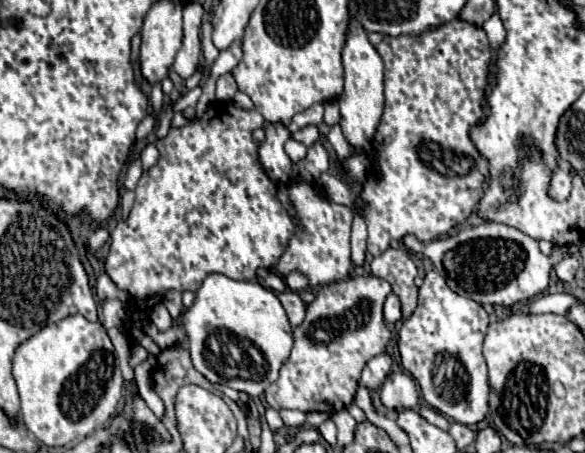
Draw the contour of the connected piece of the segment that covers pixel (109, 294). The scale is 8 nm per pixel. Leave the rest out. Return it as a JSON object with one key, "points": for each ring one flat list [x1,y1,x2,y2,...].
{"points":[[101,273,101,275,99,275,97,285,95,285,95,291,97,291,97,295,99,295,101,301,105,301,105,299,121,299,121,301,127,301,127,295,125,295,123,291,119,291,119,289,111,283,111,279,109,279,107,273]]}

